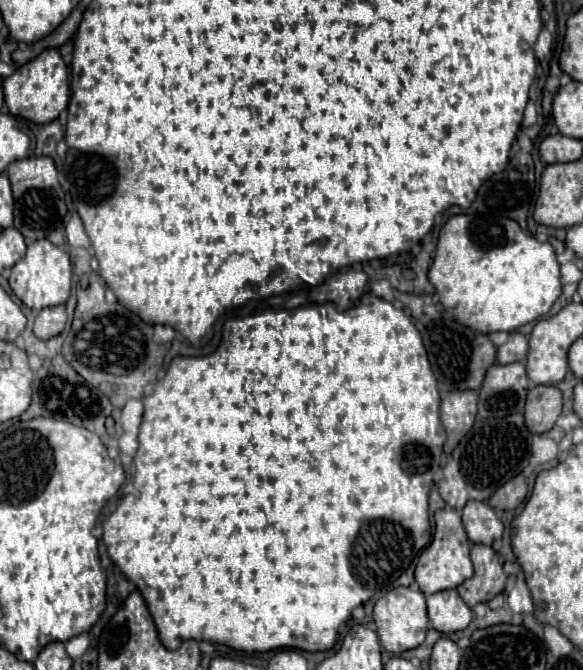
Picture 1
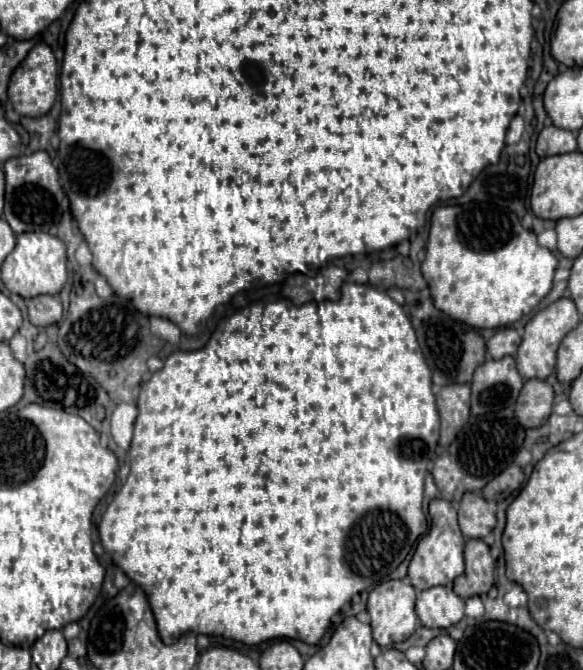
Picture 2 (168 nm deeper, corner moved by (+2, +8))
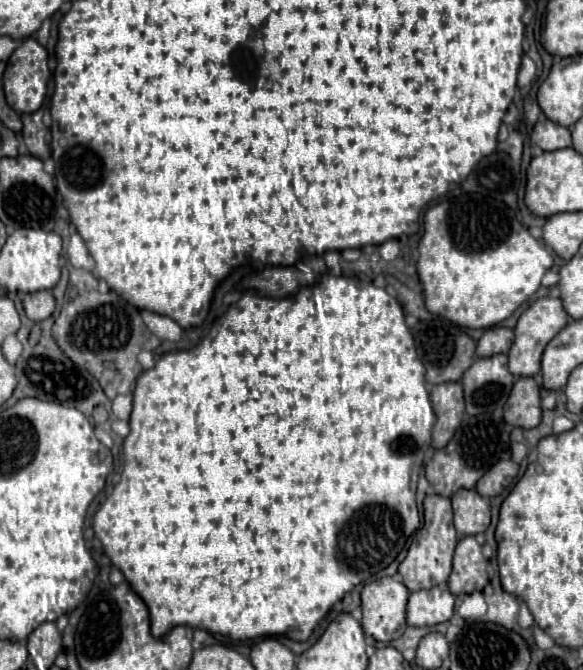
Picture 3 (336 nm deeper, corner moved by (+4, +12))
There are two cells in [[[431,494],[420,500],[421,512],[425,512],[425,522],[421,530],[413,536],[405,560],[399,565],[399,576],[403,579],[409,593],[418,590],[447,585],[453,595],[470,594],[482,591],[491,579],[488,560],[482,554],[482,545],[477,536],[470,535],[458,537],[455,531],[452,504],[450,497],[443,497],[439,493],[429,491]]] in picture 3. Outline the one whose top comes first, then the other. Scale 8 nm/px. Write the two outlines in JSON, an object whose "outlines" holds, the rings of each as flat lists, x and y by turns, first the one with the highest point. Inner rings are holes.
{"outlines":[[[433,491,429,492,431,494,423,500,423,504,420,500,421,512,425,512,425,522,422,522,421,530,417,530,414,534,405,560,398,567,399,576,403,579,403,584,409,593,447,585,449,576,452,574,452,558,459,539,455,531,450,497,443,497]],[[477,536,460,537,452,558,452,574,447,587,453,595,482,591,491,579,488,560,482,554,482,545]]]}

